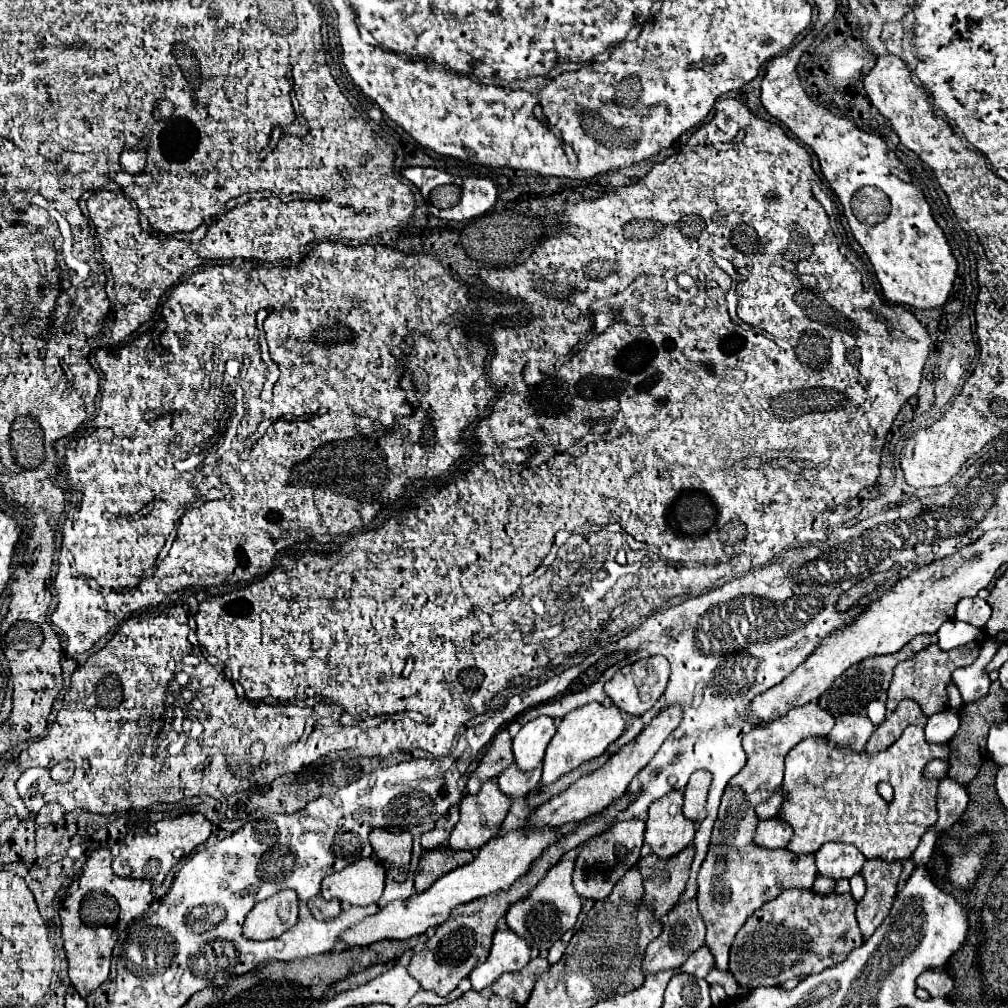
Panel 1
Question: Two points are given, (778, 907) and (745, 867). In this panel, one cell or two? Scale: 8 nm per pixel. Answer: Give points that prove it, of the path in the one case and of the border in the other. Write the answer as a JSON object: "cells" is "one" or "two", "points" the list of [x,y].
{"cells":"two","points":[[728,969],[733,940],[749,916],[752,916],[763,904],[780,896],[787,890],[812,890]]}

